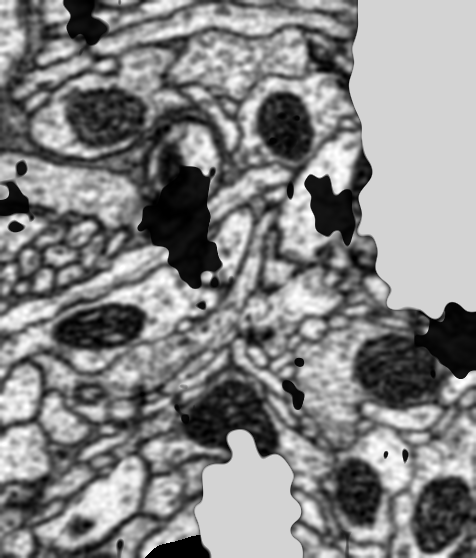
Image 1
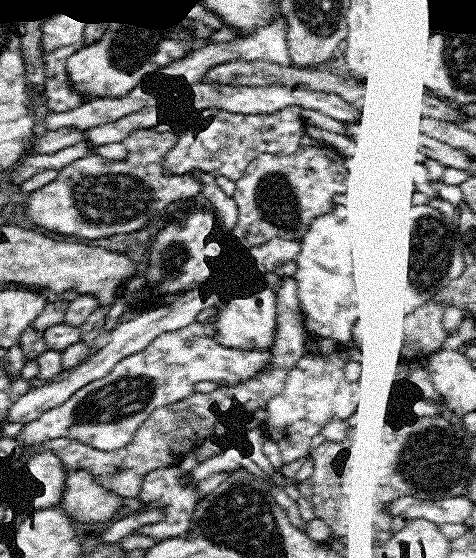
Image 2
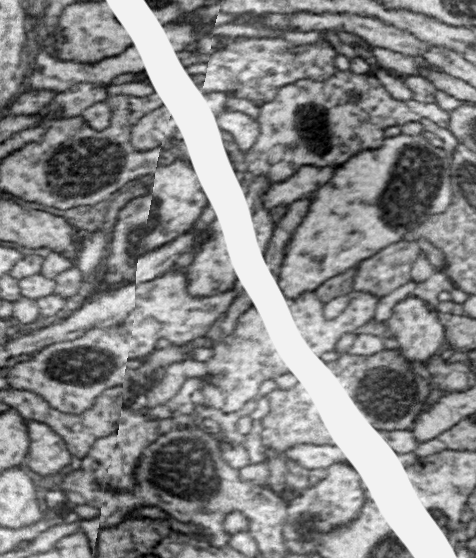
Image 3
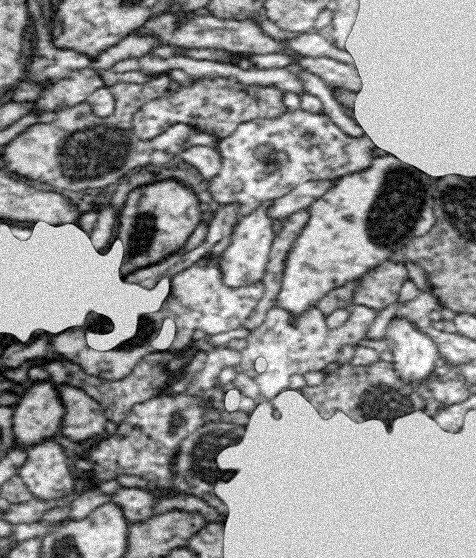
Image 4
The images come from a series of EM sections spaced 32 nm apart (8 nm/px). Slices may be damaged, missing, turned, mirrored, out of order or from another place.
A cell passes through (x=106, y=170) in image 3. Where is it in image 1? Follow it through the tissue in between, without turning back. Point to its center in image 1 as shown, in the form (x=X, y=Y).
(x=97, y=115)

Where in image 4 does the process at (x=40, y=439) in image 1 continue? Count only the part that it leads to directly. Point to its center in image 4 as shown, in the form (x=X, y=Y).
(x=48, y=477)

